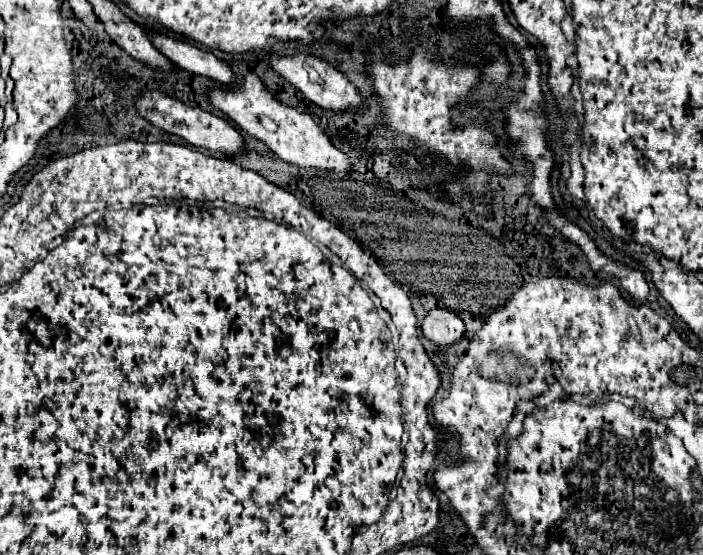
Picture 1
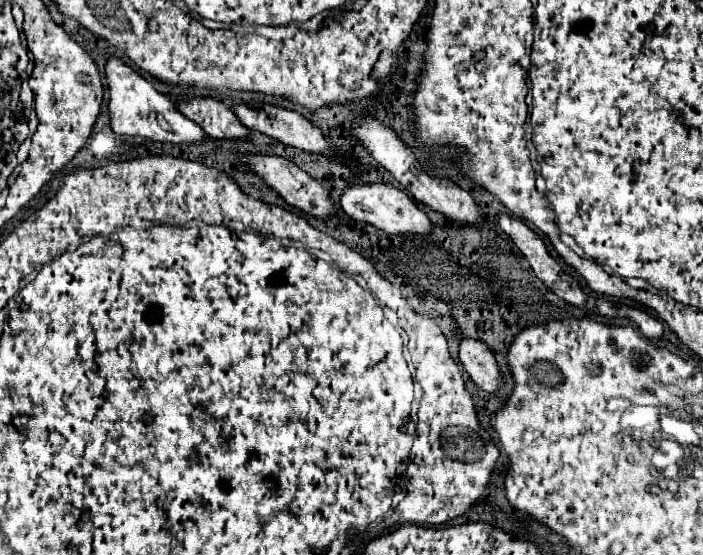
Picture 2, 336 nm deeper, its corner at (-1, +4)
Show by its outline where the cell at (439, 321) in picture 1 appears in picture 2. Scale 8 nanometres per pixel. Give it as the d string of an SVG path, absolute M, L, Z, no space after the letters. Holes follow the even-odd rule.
M463 340L459 348L459 360L471 380L487 394L497 394L503 388L501 368L493 352L479 340Z

